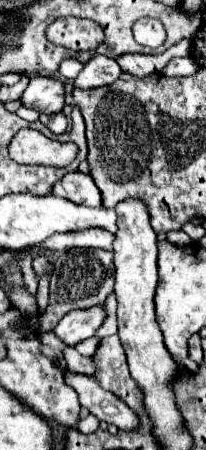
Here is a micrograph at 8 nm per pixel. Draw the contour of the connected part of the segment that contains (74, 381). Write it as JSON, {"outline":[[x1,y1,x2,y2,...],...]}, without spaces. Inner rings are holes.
{"outline":[[65,372,65,382,79,394,81,406,87,408,99,420,115,424,119,430,125,432,133,432,139,428,137,414,125,402,121,402,113,392,101,388,95,378]]}

